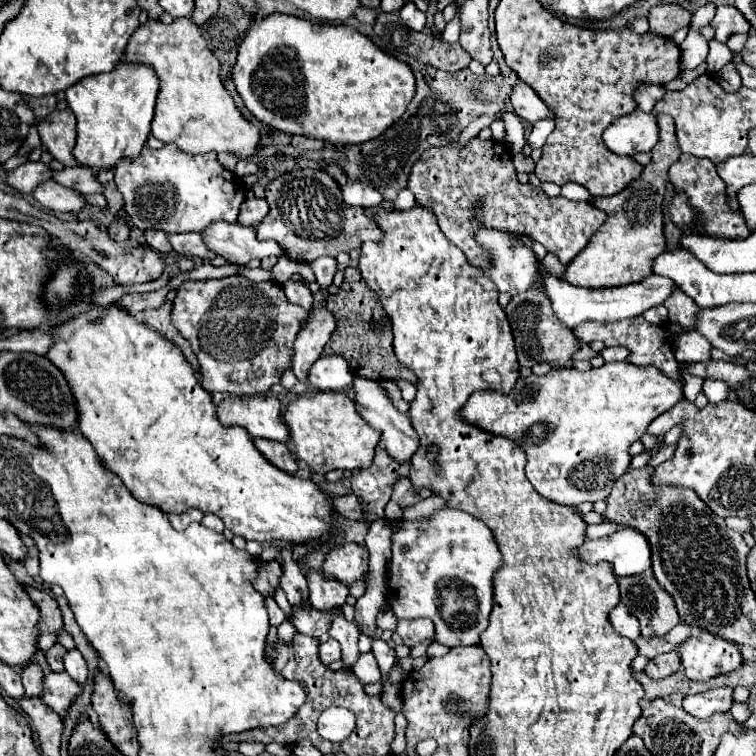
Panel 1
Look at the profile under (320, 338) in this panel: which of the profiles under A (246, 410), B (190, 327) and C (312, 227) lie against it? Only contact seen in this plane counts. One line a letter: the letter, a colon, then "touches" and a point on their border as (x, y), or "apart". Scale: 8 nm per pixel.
A: apart
B: touches (296, 337)
C: apart

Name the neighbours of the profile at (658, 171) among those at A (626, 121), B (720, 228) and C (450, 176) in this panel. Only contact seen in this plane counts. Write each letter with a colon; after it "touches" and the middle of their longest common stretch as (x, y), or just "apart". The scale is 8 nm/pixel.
A: touches (658, 132)
B: touches (670, 166)
C: touches (595, 232)

